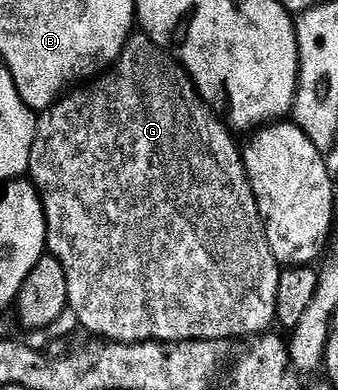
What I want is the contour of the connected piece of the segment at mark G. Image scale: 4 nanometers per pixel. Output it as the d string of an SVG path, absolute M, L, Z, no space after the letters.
M144 33L131 34L114 66L83 87L86 87L83 91L71 90L65 97L59 98L53 107L37 116L38 128L28 172L29 182L34 184L42 198L46 246L49 254L54 255L60 265L64 265L64 274L68 277L69 307L76 313L79 328L83 332L91 331L94 334L91 336L111 343L147 343L153 339L157 343L222 339L236 341L238 337L251 338L265 334L276 321L277 286L282 267L272 255L265 220L256 205L252 185L246 176L242 151L239 144L238 147L234 144L235 136L230 128L200 98L189 73L178 64L178 60Z

